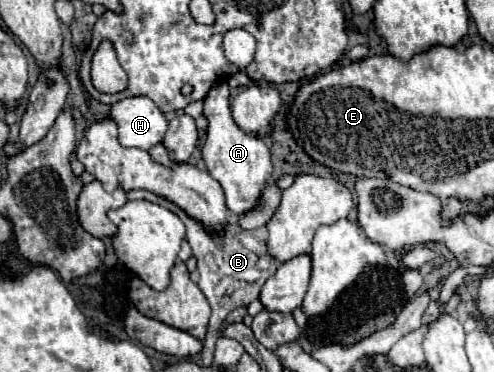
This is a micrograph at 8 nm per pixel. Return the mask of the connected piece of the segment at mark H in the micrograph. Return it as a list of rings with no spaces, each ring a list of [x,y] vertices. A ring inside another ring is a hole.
[[[131,97],[111,105],[109,117],[119,127],[119,143],[123,147],[149,149],[161,143],[167,131],[165,115],[149,97]]]

